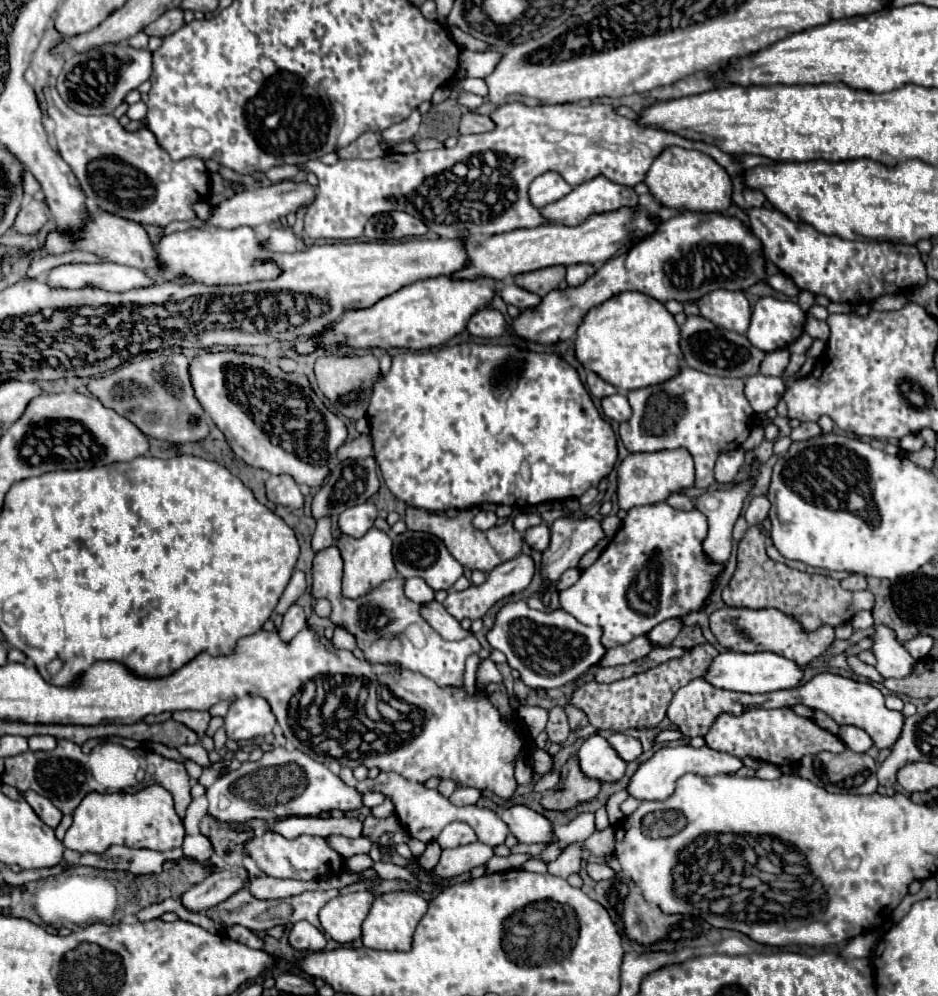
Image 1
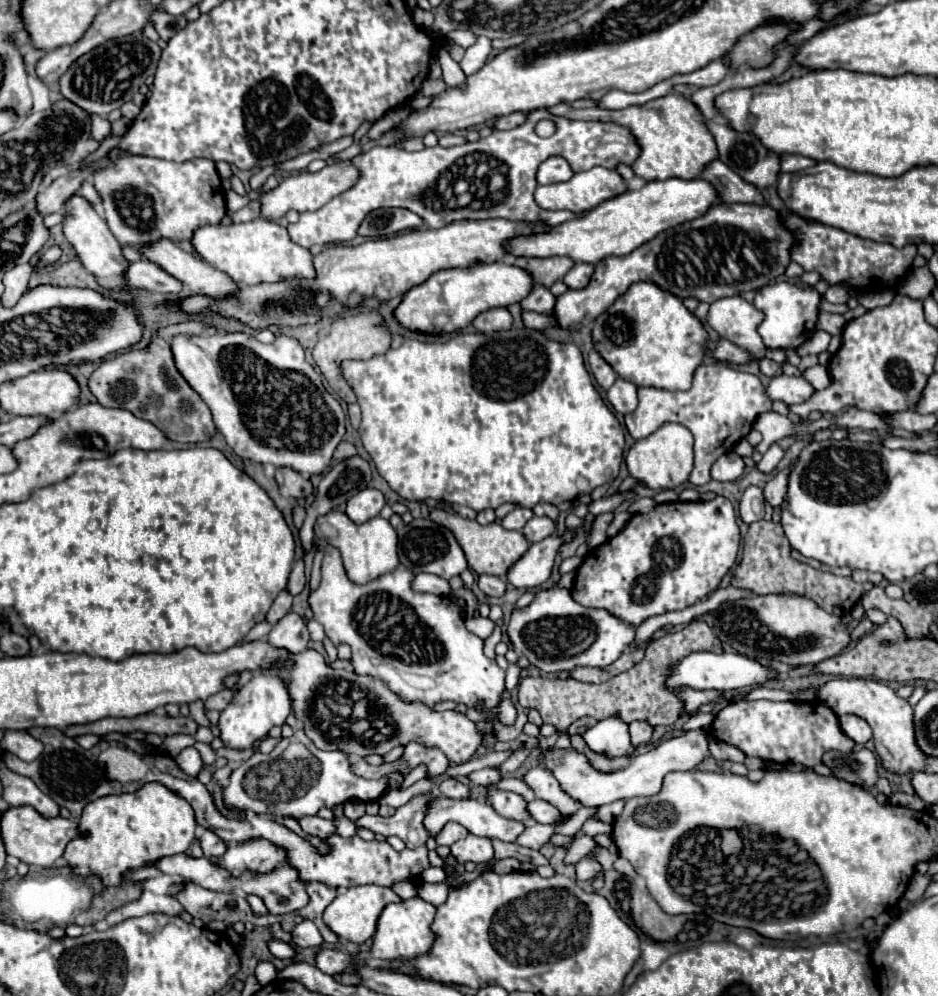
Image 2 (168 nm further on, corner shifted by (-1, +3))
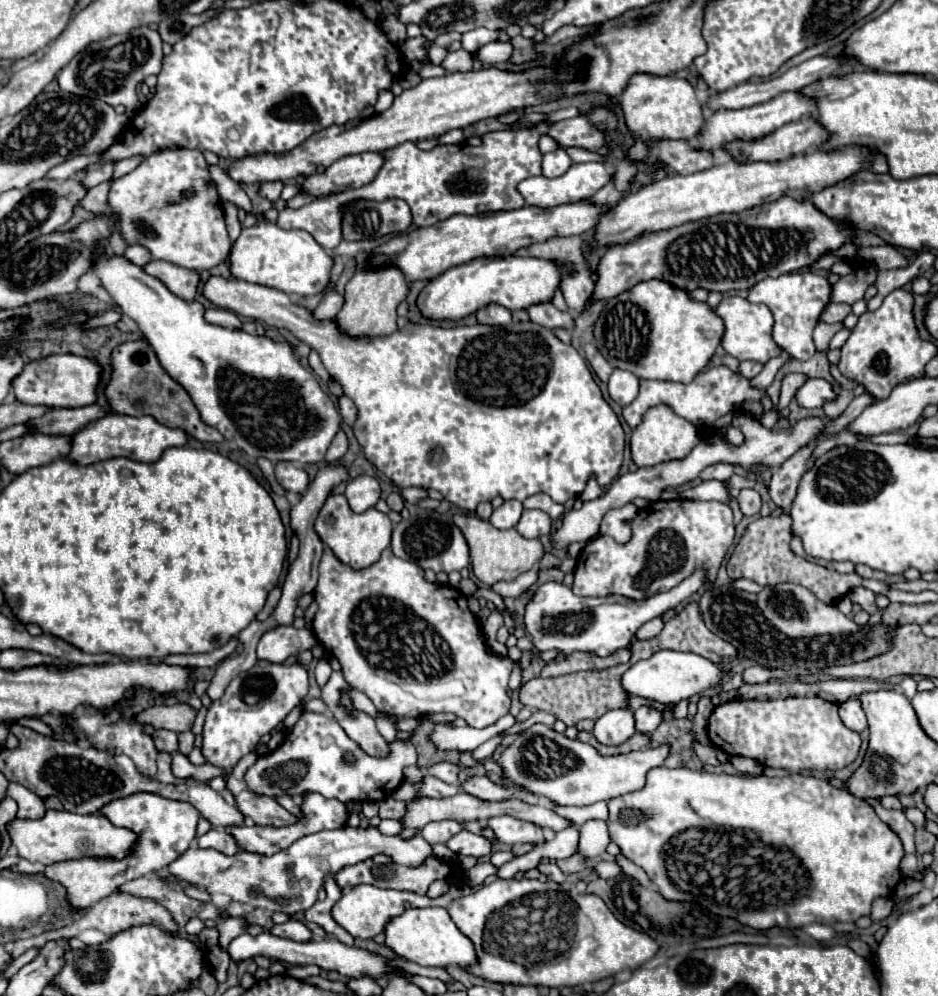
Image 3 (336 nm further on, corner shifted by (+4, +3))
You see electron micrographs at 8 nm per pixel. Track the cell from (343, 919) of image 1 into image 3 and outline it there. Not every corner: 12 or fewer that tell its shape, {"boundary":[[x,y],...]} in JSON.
{"boundary":[[451,886],[441,898],[383,890],[345,890],[333,918],[355,938],[375,938],[405,908],[443,906],[469,894]]}

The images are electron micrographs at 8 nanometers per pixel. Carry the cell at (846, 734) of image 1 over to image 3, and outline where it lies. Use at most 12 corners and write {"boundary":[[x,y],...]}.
{"boundary":[[857,698],[839,704],[843,724],[855,732],[867,728],[867,718]]}

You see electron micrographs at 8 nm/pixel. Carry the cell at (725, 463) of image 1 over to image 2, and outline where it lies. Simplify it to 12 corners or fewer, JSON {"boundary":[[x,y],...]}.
{"boundary":[[736,452],[722,454],[712,466],[712,480],[738,480],[744,460]]}

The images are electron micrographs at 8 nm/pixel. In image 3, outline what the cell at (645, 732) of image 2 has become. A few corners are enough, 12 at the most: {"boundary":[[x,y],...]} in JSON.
{"boundary":[[653,706],[635,710],[637,732],[651,734],[663,722]]}

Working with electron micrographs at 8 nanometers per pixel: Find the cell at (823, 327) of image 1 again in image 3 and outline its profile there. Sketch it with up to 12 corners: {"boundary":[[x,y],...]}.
{"boundary":[[829,304],[821,314],[827,324],[843,322],[849,304]]}

